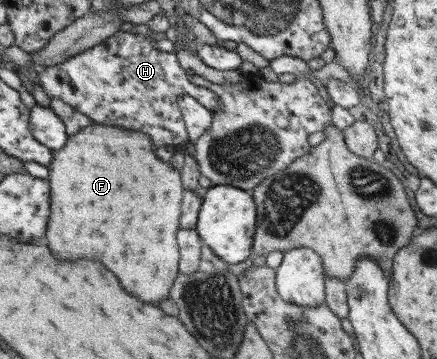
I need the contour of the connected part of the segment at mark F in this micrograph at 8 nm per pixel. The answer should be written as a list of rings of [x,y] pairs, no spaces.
[[[94,123],[70,136],[64,148],[54,151],[49,172],[54,213],[50,217],[48,241],[54,253],[62,259],[104,259],[102,263],[114,269],[122,277],[122,285],[136,297],[150,303],[166,299],[180,270],[182,255],[176,233],[180,229],[184,185],[174,165],[156,157],[152,137],[142,131]]]

